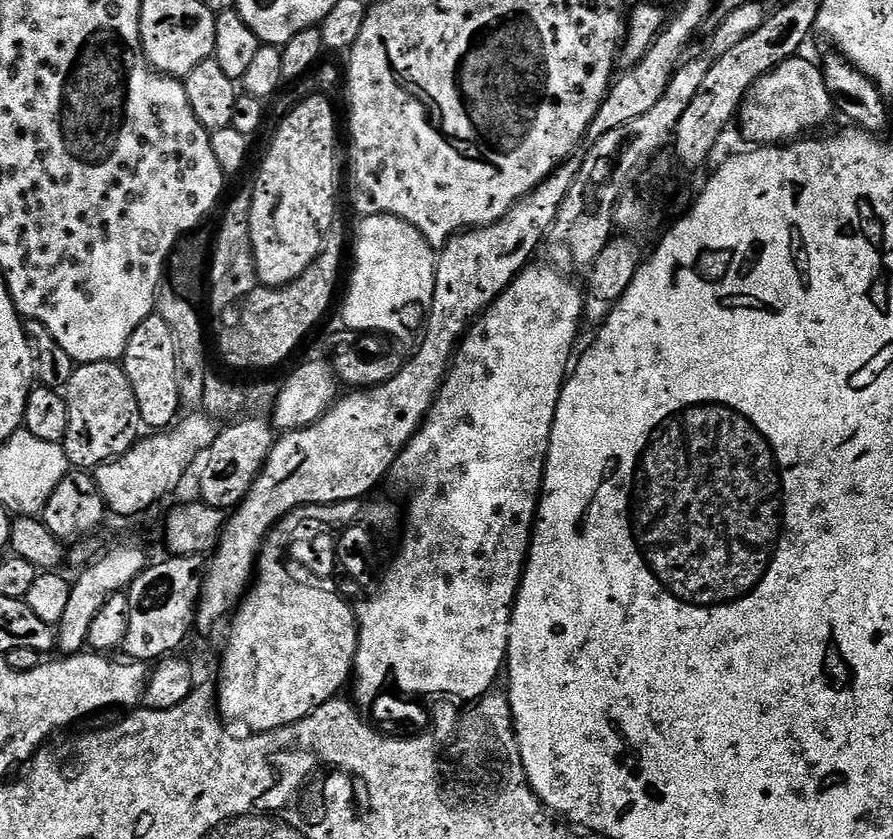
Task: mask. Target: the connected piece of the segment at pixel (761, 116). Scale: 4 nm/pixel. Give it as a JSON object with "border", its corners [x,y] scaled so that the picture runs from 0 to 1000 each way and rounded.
{"border":[[[892,64],[886,72],[878,72],[865,86],[860,86],[839,106],[826,135],[829,157],[839,167],[842,174],[869,174],[875,169],[887,169],[892,166],[904,153],[918,153],[932,138],[934,120],[927,110],[923,97],[924,87],[917,86],[905,72],[899,72],[899,66]]]}

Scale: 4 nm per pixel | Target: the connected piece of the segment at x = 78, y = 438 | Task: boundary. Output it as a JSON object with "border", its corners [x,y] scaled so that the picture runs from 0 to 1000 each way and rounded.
{"border":[[[120,429],[82,437],[78,455],[72,459],[69,471],[74,479],[74,517],[69,526],[72,540],[76,544],[77,554],[85,560],[106,560],[112,553],[141,541],[148,535],[159,510],[155,493],[155,479],[150,474],[150,465],[141,451],[138,437],[133,433]]]}

